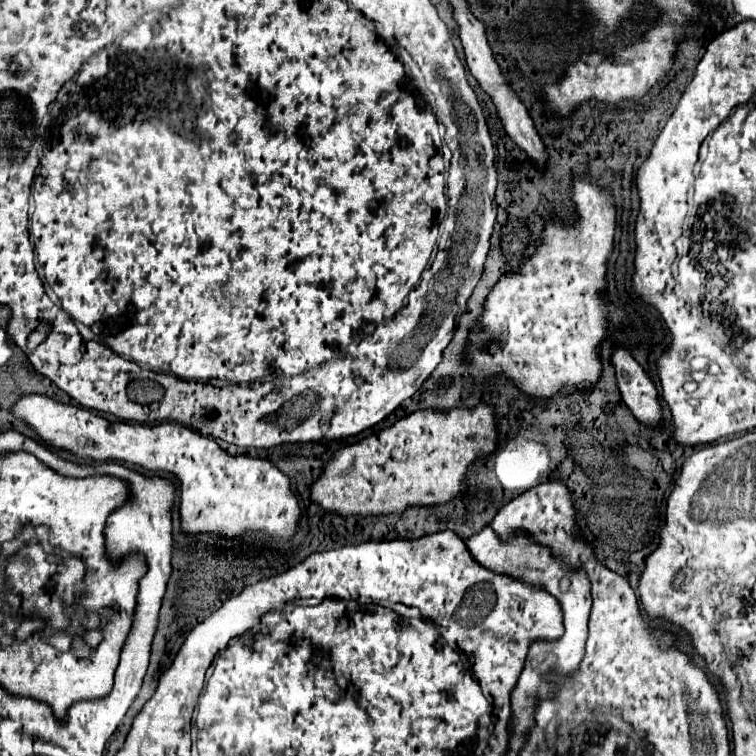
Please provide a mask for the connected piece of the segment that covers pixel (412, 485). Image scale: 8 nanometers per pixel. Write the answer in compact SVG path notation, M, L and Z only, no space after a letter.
M477 403L477 407L455 407L453 411L445 409L427 409L405 415L389 429L371 435L355 445L347 445L323 465L323 473L315 477L311 483L311 501L329 513L337 513L341 517L369 517L369 515L387 515L387 513L403 513L413 505L435 505L447 503L447 499L455 499L467 491L467 467L475 463L477 457L491 455L497 443L497 419L491 403Z

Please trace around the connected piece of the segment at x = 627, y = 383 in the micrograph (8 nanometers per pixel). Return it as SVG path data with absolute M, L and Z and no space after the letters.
M613 347L611 361L617 373L617 385L623 401L633 411L633 415L643 423L661 421L661 405L657 401L657 389L653 381L645 375L643 367L633 359L625 347Z

